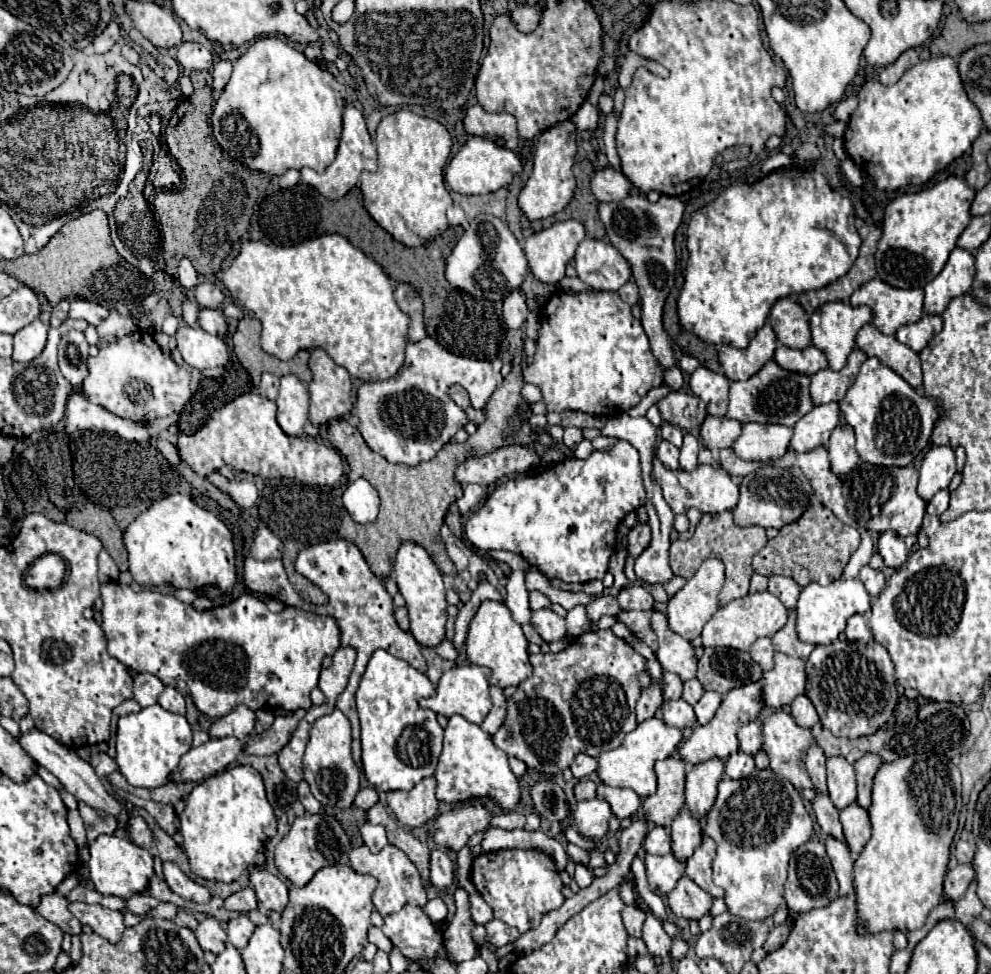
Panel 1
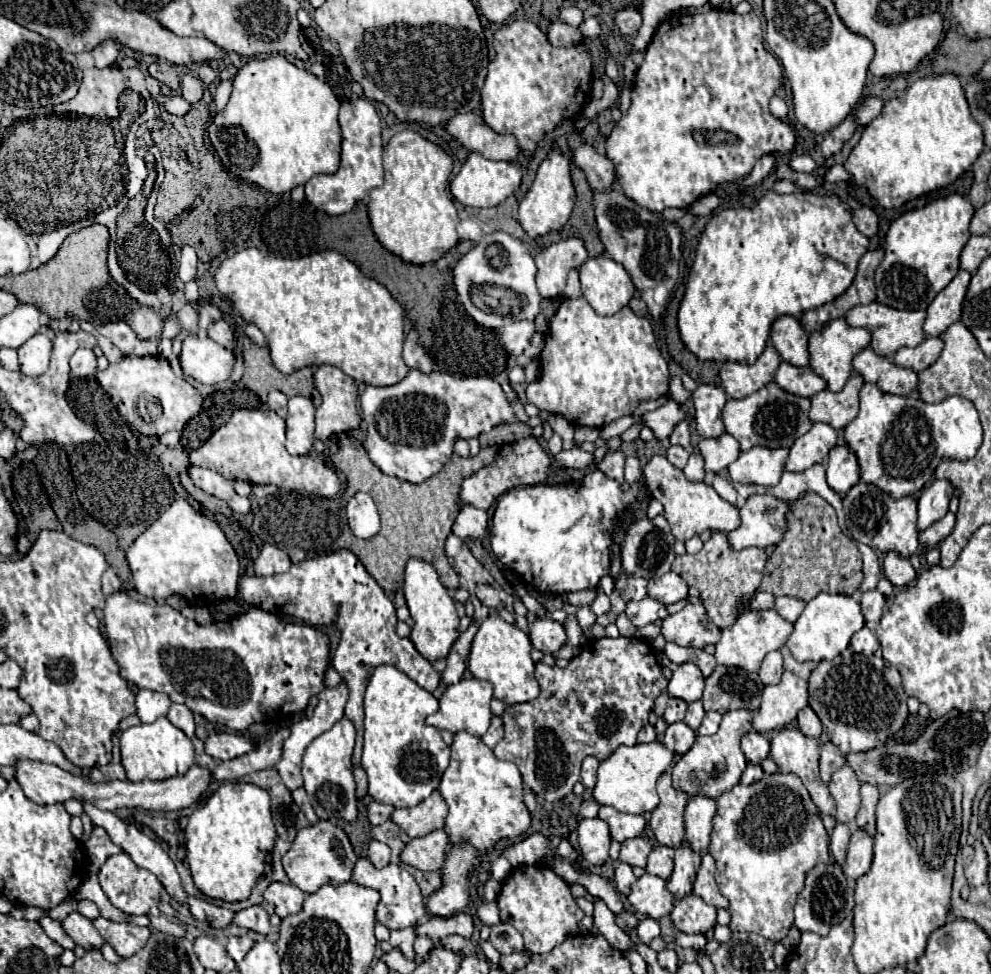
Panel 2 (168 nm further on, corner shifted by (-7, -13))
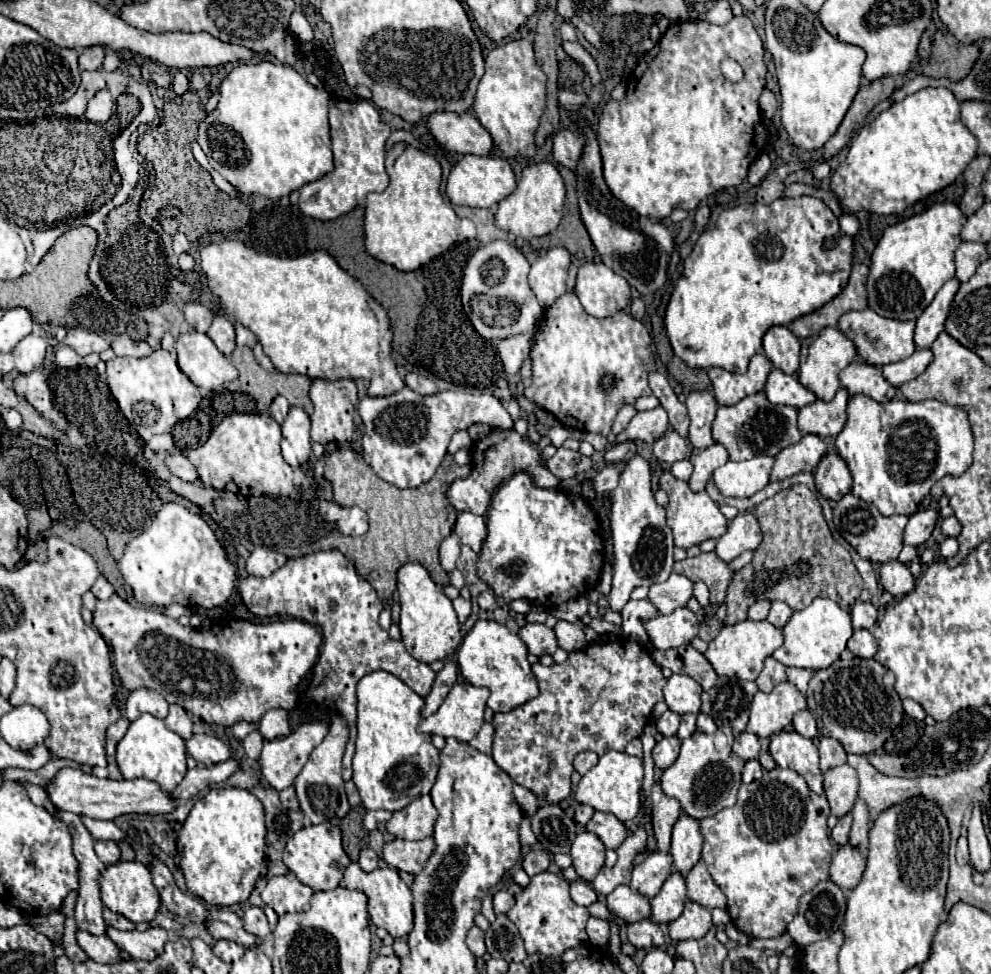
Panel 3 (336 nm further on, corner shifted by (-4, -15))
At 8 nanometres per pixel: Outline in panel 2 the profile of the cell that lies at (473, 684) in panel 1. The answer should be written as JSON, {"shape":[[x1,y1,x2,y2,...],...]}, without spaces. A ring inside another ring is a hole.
{"shape":[[463,678,461,682,449,686,443,696,439,698,439,710,433,716,427,716,427,724,435,726,437,730,449,730,451,734,465,730,477,738,481,738,491,722,491,710,489,710,489,702,493,696,493,684,485,682,485,680,477,680,477,678]]}

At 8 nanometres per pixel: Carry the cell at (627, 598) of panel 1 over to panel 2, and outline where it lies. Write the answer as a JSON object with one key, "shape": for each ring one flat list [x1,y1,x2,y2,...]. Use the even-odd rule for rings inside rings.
{"shape":[[649,596,643,598,643,600,639,600,639,602,629,602,625,614,633,622,633,626,637,626,637,628,653,624,653,622,663,620,663,618,669,616,667,608,661,602,649,598]]}

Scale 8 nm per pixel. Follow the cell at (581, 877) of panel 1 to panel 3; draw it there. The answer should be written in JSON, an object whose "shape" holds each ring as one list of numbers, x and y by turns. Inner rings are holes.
{"shape":[[590,918,588,926,586,926,586,934,588,934,592,944,598,944,598,946,606,948,608,942,610,942,610,924,608,924,608,920]]}

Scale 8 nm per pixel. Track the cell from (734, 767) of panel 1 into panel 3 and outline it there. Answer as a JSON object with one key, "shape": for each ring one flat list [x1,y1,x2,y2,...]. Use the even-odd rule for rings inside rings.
{"shape":[[750,760,746,762,744,770,742,770,742,782,750,784,752,780,760,780,762,778,762,766,758,760]]}

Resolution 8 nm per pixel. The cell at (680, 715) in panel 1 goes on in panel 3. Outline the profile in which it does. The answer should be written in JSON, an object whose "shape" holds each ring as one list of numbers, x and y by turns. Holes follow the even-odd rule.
{"shape":[[664,736,660,742,656,742,652,756,654,756,654,764,656,768,668,768,670,764,676,762,678,754,680,754,680,738,678,736]]}

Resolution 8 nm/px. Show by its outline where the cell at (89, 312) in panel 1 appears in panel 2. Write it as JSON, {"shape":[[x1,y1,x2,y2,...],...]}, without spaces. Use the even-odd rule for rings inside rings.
{"shape":[[109,322,99,328,103,336,107,336,123,354,127,356,155,356,157,354,157,344,151,340,141,340,137,334,131,330,127,322]]}

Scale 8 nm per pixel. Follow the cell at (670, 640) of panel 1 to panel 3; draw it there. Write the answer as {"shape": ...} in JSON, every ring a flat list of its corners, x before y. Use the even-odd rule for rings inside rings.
{"shape":[[672,674,664,686,664,700,668,708,678,714,688,714,688,712,698,714,700,694,702,686,686,674]]}

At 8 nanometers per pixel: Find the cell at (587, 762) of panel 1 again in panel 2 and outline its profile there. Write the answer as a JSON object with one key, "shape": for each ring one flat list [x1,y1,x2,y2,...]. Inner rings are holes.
{"shape":[[587,756,583,760,583,766,581,766,581,782,585,788,593,788,595,782,597,782,597,768,599,768,599,760,593,758,593,756]]}

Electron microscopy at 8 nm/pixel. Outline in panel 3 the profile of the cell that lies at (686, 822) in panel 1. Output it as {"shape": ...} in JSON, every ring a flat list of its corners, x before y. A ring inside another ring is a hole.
{"shape":[[672,872,662,890,652,898,652,918,656,922,672,922,676,920,686,902,686,878,680,872]]}

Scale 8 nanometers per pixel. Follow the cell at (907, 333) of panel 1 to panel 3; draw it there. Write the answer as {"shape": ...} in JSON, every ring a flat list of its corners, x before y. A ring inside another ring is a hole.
{"shape":[[918,348,912,356,900,360,900,362,892,362,892,364,882,366,882,372,884,372,884,378,898,388,904,382,922,374,930,362,932,362,932,350,928,350,928,348,920,350]]}

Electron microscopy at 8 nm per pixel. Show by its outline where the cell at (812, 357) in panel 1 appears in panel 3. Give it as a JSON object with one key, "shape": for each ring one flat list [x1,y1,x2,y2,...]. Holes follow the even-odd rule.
{"shape":[[778,368,770,372,764,394,772,404,784,404,794,408,804,408,806,404,812,404,816,400,816,394,802,386,796,374,786,374]]}

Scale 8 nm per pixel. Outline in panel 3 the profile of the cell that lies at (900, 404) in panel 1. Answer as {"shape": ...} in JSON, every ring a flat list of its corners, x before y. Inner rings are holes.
{"shape":[[858,394,852,396,848,402,848,422,836,438,836,450,846,460,854,478,854,496,874,504,884,516,910,516,920,508,920,502,924,500,924,496,930,494,930,488,936,480,940,480,946,474,960,476,972,464,974,434,968,420,968,410,964,406,950,406,940,400,890,400,880,404,864,394]]}

